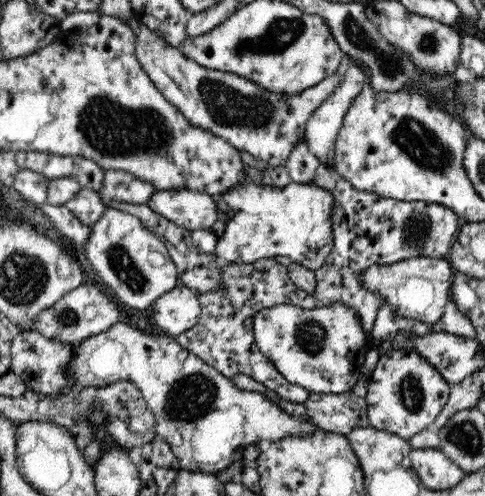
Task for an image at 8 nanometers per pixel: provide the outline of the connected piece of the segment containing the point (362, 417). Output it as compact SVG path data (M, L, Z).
M352 390L343 394L310 393L303 404L318 429L348 436L356 428L369 427L367 403Z

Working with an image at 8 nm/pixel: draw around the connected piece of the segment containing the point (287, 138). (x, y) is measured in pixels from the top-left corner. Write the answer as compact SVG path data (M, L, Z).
M136 18L128 25L135 32L138 61L164 98L177 106L194 126L213 132L234 148L245 150L256 160L268 162L270 167L285 166L292 150L302 142L311 114L340 84L342 72L355 64L350 56L345 55L338 72L324 78L320 84L297 95L276 95L236 74L207 70L187 60L180 49L169 45L158 32L150 30Z

